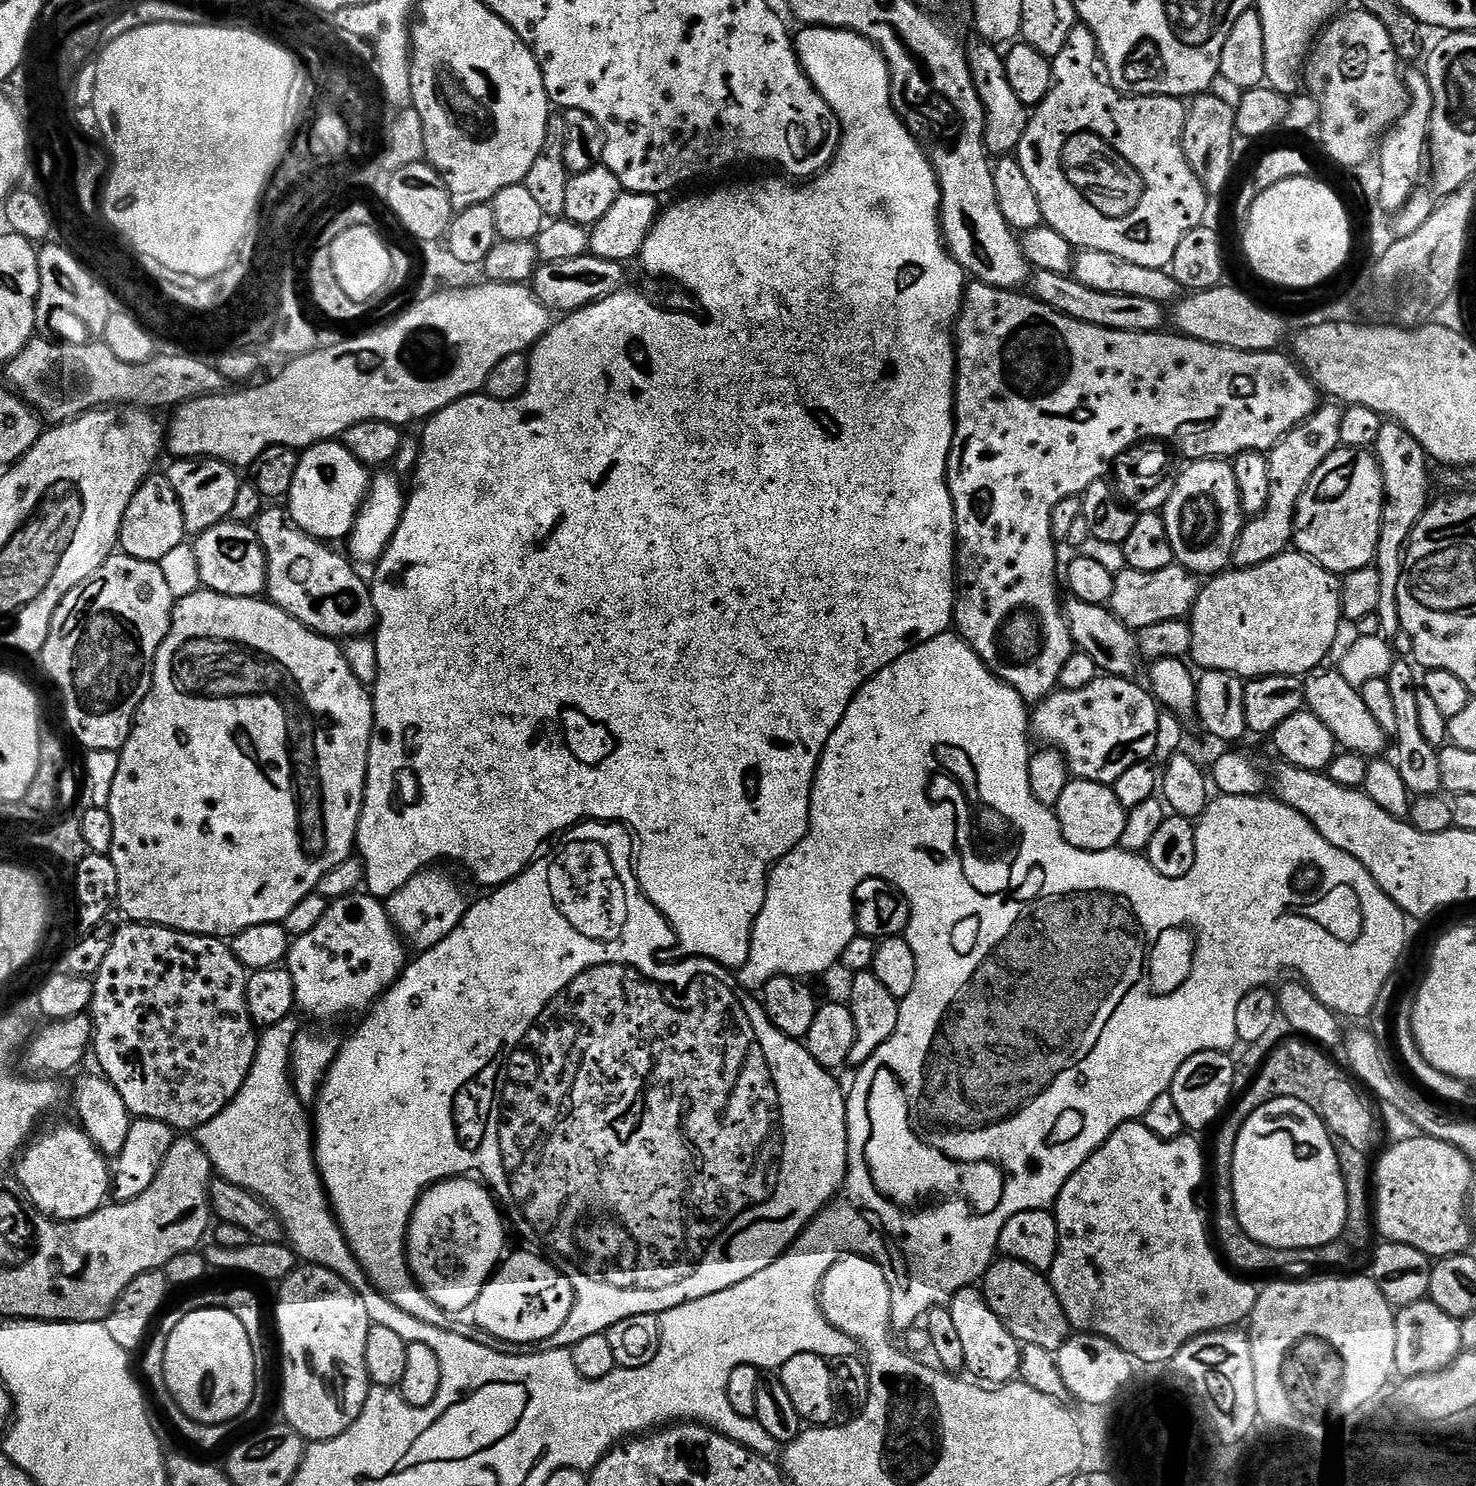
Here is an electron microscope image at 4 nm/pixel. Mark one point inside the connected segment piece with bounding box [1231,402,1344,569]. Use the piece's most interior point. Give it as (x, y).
(1292, 462)

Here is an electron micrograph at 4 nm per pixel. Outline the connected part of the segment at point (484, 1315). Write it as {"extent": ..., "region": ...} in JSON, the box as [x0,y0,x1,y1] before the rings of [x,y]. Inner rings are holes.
{"extent":[472,1250,568,1346],"region":[[[527,1250],[509,1258],[488,1281],[472,1309],[475,1327],[486,1330],[496,1340],[527,1346],[531,1340],[550,1338],[568,1314],[568,1284],[552,1269],[532,1260]]]}

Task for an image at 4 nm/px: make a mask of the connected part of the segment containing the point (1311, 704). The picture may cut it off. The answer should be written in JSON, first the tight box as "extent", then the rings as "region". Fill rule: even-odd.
{"extent":[1303,670,1389,758],"region":[[[1317,670],[1303,681],[1304,703],[1307,711],[1313,712],[1334,734],[1337,745],[1345,753],[1355,754],[1365,758],[1376,758],[1381,755],[1384,747],[1389,747],[1389,737],[1378,726],[1376,719],[1366,710],[1366,702],[1362,702],[1359,687],[1349,677],[1338,670],[1324,672]]]}

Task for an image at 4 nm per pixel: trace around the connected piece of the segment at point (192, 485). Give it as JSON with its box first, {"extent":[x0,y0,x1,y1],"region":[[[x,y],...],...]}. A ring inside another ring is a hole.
{"extent":[166,458,242,538],"region":[[[176,458],[171,462],[173,464],[166,469],[166,475],[170,486],[174,486],[174,494],[178,494],[178,502],[182,506],[185,533],[195,538],[206,530],[225,523],[231,517],[234,502],[238,499],[238,490],[242,483],[241,473],[233,465],[221,460]]]}

